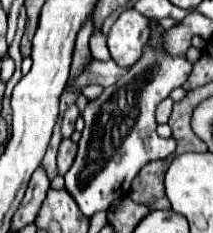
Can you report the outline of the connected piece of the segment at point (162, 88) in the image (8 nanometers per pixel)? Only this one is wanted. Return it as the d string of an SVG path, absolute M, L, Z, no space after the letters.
M158 21L152 23L154 35L142 53L142 59L128 71L126 77L122 77L122 81L106 87L98 99L88 101L82 113L84 131L78 141L78 153L64 179L66 189L86 217L92 217L96 211L108 211L114 199L128 195L132 179L146 163L166 159L176 149L174 139L158 137L154 111L158 103L172 93L172 89L186 83L192 65L186 61L186 57L164 53Z

